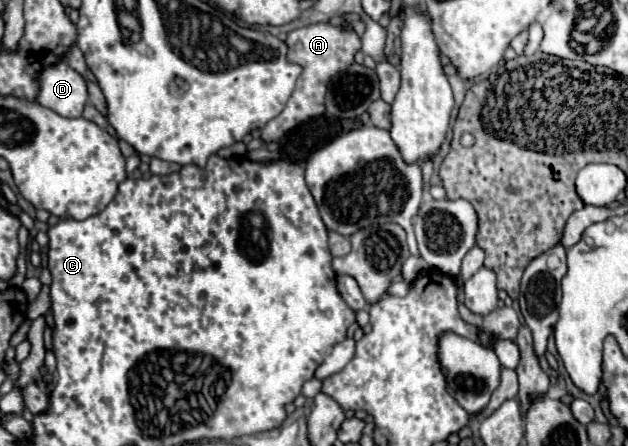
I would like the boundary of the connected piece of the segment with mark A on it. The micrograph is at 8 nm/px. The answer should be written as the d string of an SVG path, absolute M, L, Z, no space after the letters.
M328 21L326 23L312 23L312 25L290 31L288 39L286 39L286 45L288 45L288 61L300 65L302 75L298 77L296 89L290 95L290 99L288 99L286 107L282 109L282 113L278 117L274 117L262 129L262 139L266 143L280 141L288 131L292 131L300 123L324 115L324 109L326 109L324 107L324 95L326 95L326 85L330 83L330 77L334 77L334 73L340 73L342 69L346 69L346 65L352 65L354 55L362 47L360 37L354 29L350 29L346 25L330 25Z

